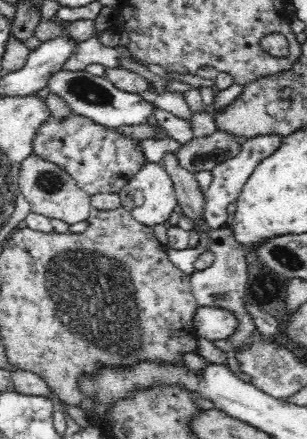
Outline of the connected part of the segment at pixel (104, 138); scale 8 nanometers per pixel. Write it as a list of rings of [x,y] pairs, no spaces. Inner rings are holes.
[[[71,113],[67,119],[49,115],[33,137],[32,153],[41,160],[65,170],[77,185],[90,196],[116,193],[129,183],[133,176],[149,162],[140,146],[141,140],[91,121],[88,117]]]

